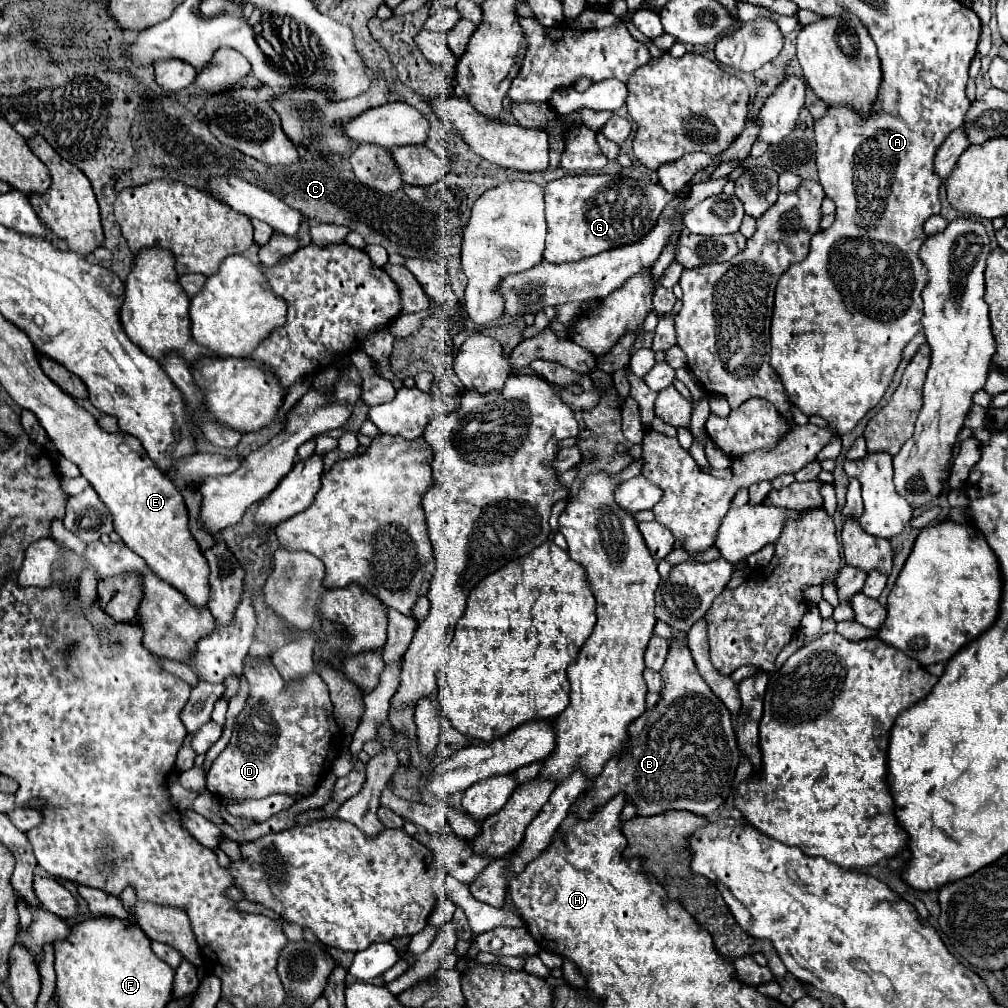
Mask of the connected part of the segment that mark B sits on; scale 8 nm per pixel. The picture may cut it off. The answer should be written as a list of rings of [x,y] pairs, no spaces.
[[[677,633],[671,639],[671,647],[669,647],[665,665],[661,669],[661,677],[663,677],[663,689],[661,689],[659,703],[647,709],[641,715],[641,719],[635,719],[629,727],[631,743],[633,743],[631,753],[627,757],[615,757],[613,761],[609,761],[603,773],[595,779],[593,787],[585,793],[585,797],[579,803],[571,805],[571,811],[577,811],[581,819],[589,819],[597,807],[601,807],[617,793],[627,793],[627,801],[635,803],[639,809],[639,815],[645,815],[645,817],[665,813],[671,809],[691,811],[701,817],[713,817],[729,797],[731,781],[735,777],[735,769],[741,759],[737,739],[735,739],[735,729],[733,729],[733,715],[713,695],[705,679],[699,675],[699,669],[687,645],[687,633]]]

